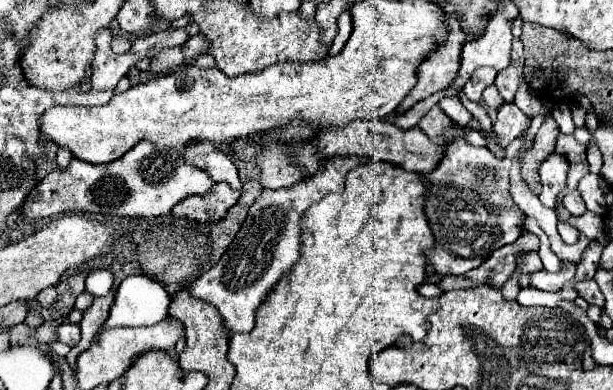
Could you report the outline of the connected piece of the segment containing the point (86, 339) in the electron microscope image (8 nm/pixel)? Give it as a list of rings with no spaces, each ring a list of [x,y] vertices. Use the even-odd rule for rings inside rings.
[[[111,288],[111,292],[107,296],[99,296],[93,300],[91,308],[87,308],[83,312],[83,320],[79,322],[79,328],[81,328],[81,340],[77,346],[71,348],[71,352],[67,354],[67,362],[75,368],[75,360],[79,356],[79,352],[87,350],[87,346],[91,346],[91,340],[93,336],[97,334],[97,330],[103,326],[103,322],[107,320],[109,316],[109,308],[111,308],[111,302],[115,298],[115,292]]]

